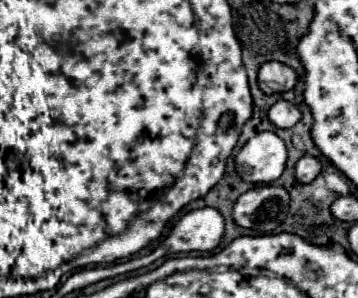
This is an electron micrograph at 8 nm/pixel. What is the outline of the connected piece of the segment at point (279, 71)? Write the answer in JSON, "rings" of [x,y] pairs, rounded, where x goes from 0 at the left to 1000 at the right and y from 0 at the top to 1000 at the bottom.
{"rings":[[[749,205],[721,238],[721,292],[743,319],[777,319],[827,285],[827,245],[804,218]]]}

